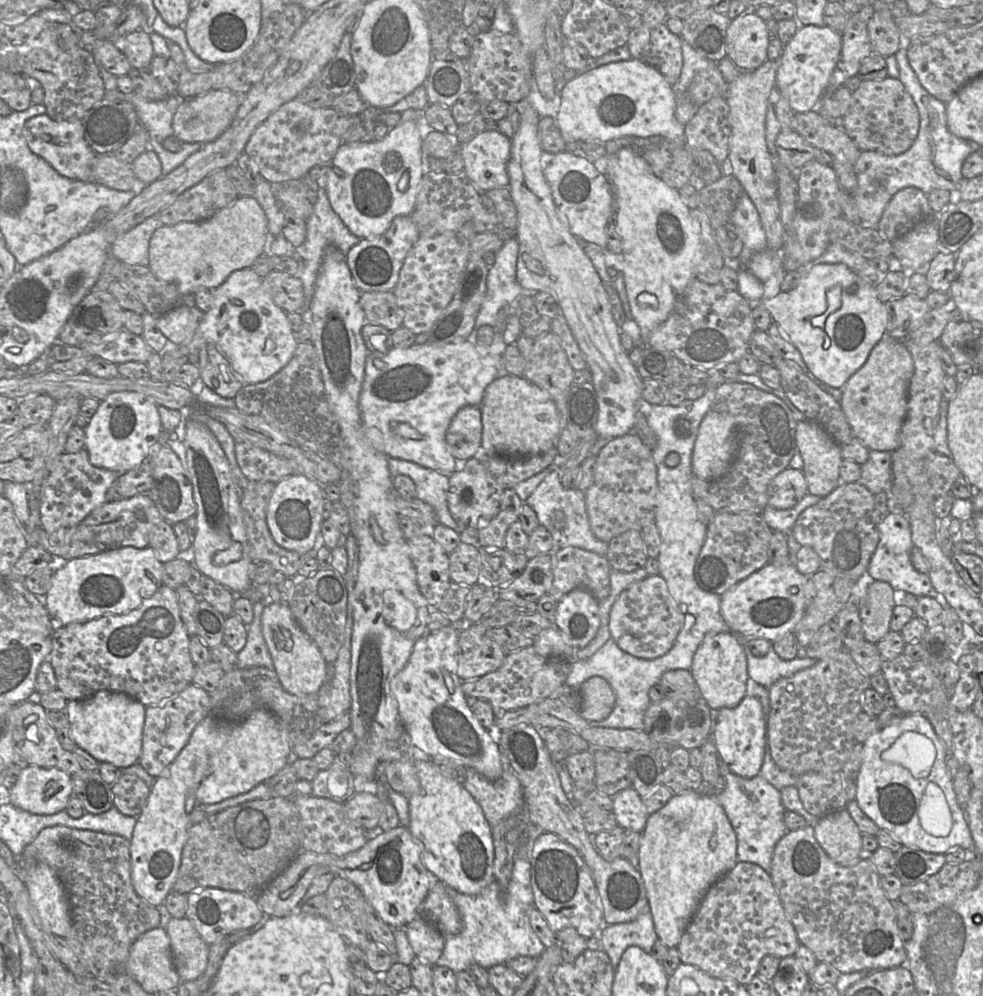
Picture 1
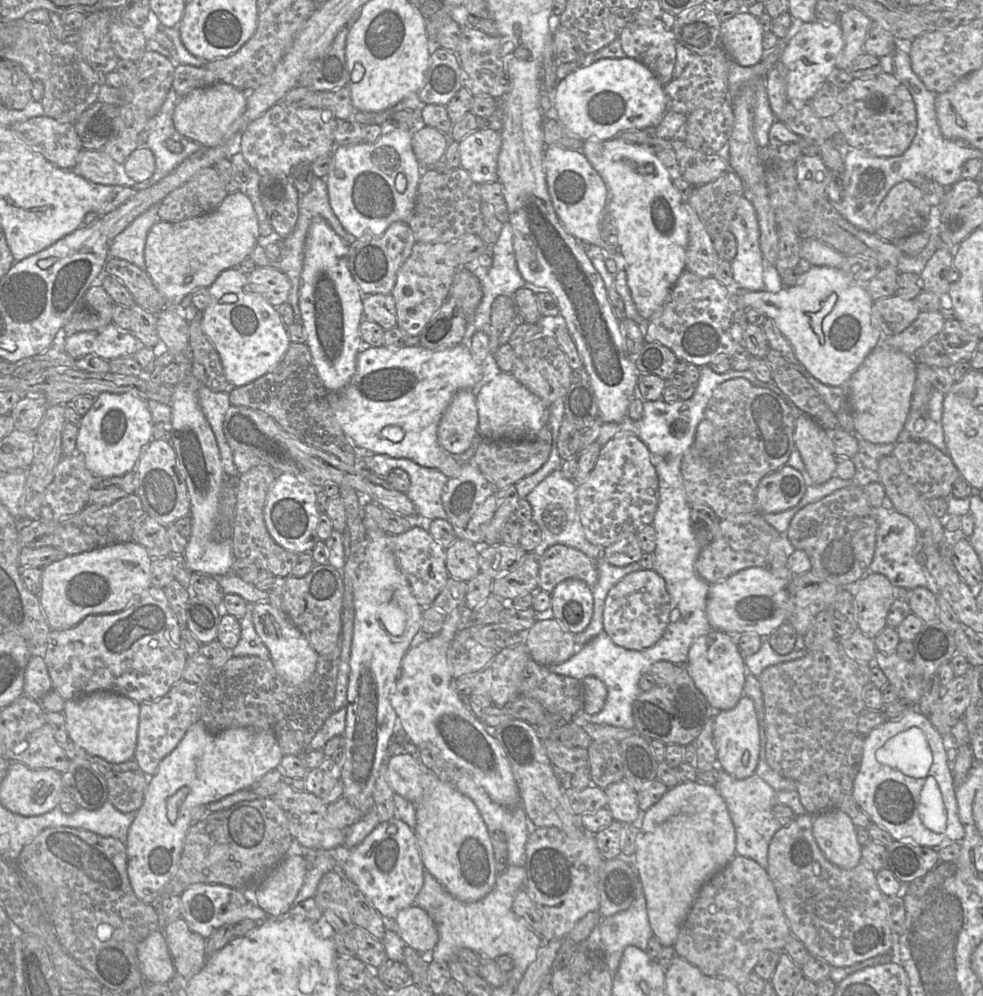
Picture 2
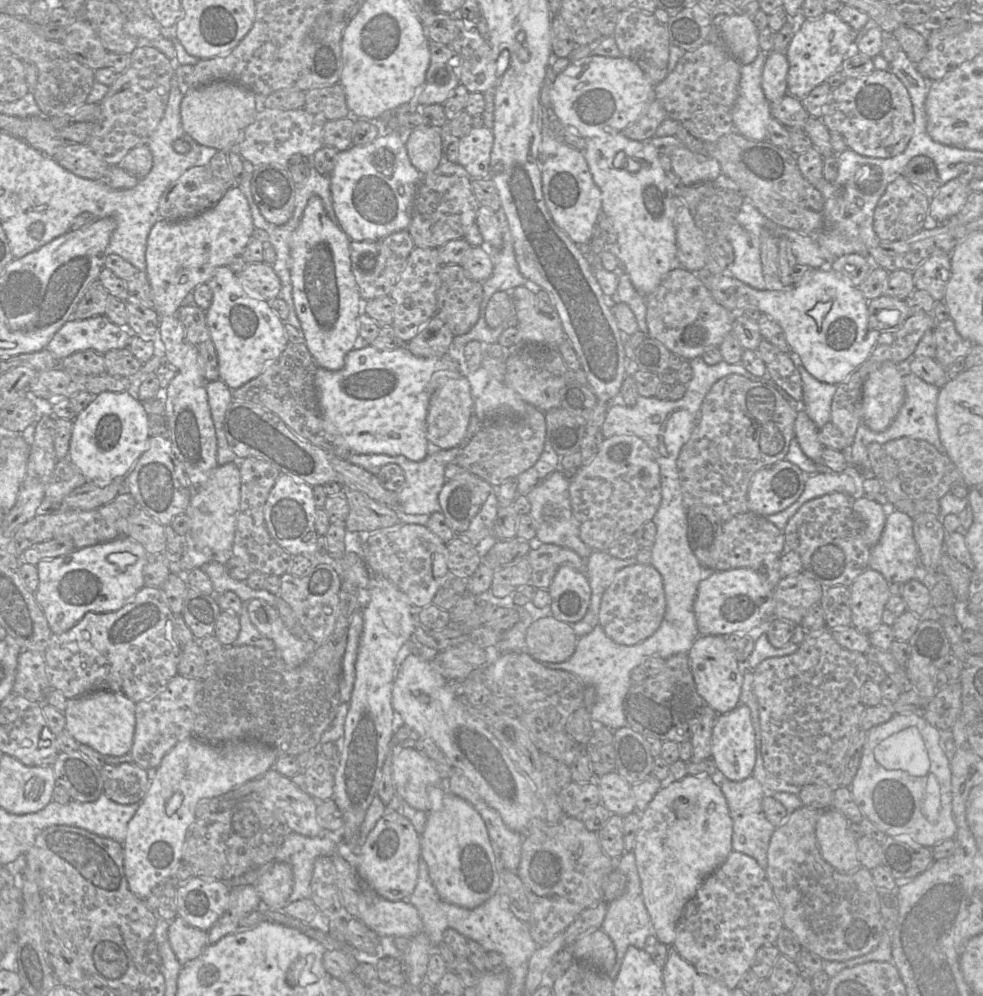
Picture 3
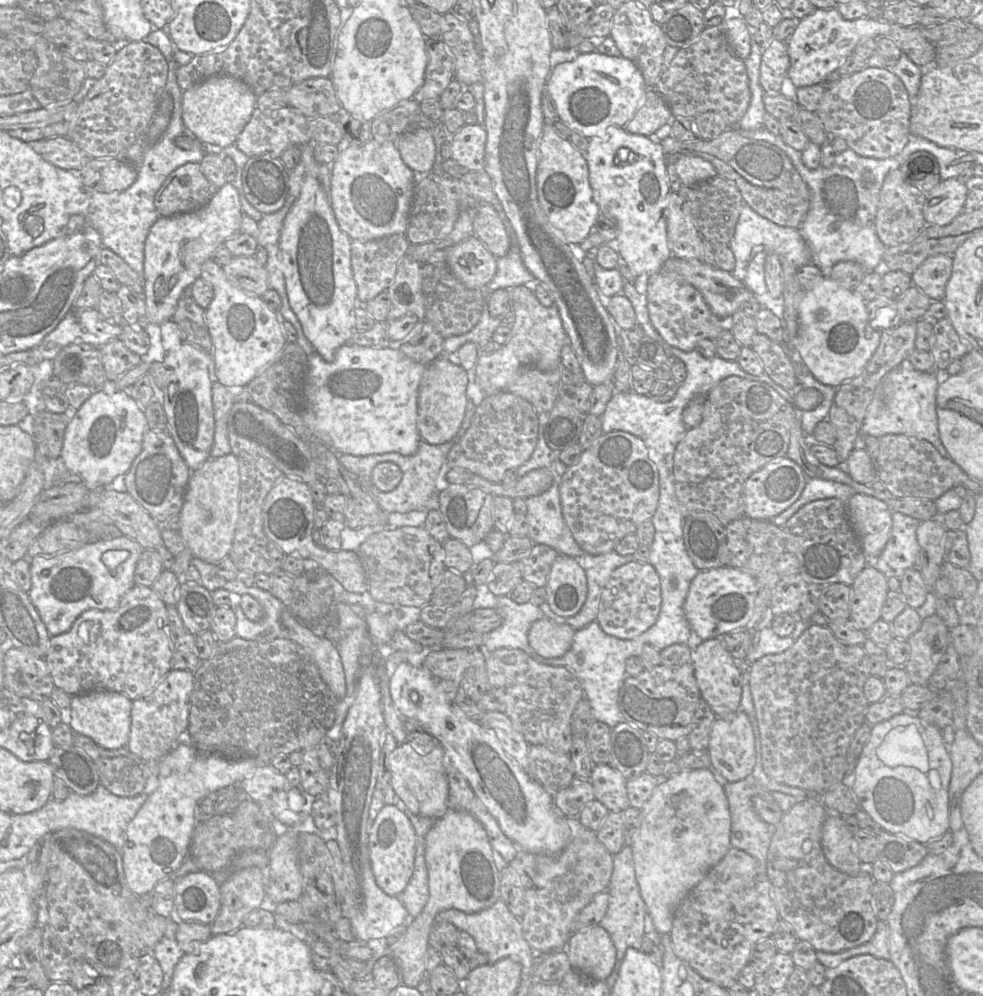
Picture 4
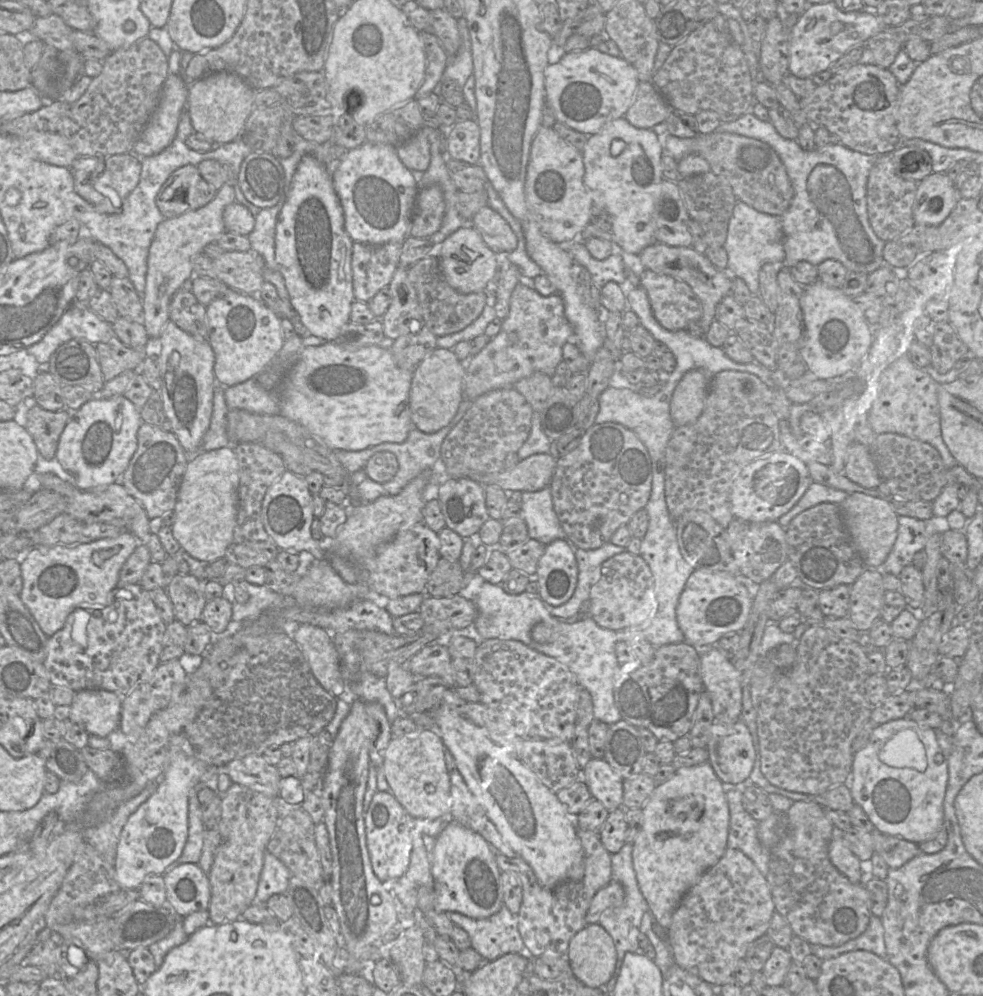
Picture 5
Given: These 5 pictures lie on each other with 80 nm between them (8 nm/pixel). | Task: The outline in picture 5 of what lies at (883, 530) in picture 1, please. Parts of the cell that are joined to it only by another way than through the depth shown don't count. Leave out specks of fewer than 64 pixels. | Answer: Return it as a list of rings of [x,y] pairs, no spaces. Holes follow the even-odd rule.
[[[897,516],[897,536],[885,561],[877,567],[866,567],[881,575],[889,573],[898,577],[905,566],[912,565],[914,554],[924,549],[929,536],[925,531],[926,520]]]

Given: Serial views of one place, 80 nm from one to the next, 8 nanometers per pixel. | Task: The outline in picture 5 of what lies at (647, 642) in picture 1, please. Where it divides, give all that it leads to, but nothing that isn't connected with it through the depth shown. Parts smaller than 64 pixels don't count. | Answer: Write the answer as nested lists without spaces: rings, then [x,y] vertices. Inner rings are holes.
[[[625,551],[604,563],[601,577],[593,587],[589,613],[602,628],[618,631],[649,622],[657,612],[658,601],[652,571],[641,556]]]

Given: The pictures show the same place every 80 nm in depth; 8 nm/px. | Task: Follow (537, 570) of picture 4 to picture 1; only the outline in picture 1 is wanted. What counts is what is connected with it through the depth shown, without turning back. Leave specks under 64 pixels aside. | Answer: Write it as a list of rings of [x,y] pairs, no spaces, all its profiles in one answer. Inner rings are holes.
[[[578,547],[555,548],[552,552],[553,581],[549,594],[558,602],[565,594],[582,589],[597,600],[605,599],[610,592],[611,566],[605,556]]]

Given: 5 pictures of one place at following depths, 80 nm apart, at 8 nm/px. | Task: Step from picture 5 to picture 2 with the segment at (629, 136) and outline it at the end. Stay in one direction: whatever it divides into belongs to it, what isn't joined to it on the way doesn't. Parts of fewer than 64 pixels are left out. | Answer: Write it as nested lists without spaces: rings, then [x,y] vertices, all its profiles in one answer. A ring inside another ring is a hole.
[[[620,136],[608,140],[589,139],[584,142],[583,155],[607,187],[610,214],[617,230],[618,246],[625,260],[627,284],[639,314],[648,321],[663,305],[671,288],[686,269],[688,223],[683,200],[663,164],[640,144],[627,143]]]

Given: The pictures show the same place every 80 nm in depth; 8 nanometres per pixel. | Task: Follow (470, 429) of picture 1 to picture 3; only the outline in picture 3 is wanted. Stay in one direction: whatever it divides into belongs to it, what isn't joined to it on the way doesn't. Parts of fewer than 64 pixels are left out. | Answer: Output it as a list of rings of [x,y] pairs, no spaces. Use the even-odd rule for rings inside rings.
[[[460,374],[458,377],[447,378],[441,382],[430,398],[426,418],[430,446],[440,449],[457,447],[465,437],[473,413],[474,399],[466,376]]]

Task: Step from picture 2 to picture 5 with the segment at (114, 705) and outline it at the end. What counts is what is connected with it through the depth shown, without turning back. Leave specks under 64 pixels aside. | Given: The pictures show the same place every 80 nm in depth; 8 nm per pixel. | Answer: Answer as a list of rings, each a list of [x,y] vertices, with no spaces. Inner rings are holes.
[[[103,689],[75,692],[70,708],[70,720],[89,735],[109,737],[119,729],[122,697],[115,692]]]

